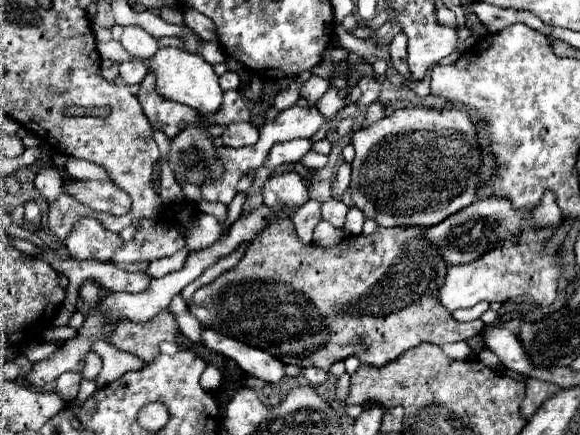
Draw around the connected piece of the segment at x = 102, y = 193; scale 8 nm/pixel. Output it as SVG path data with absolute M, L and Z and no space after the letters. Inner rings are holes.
M73 180L63 184L65 194L77 198L81 204L109 212L115 216L123 216L131 210L131 198L113 182L99 182L99 180Z

